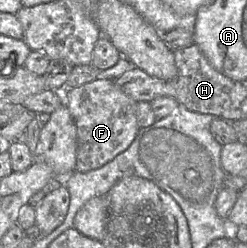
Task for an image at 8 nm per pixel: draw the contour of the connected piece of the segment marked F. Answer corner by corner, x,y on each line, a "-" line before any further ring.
95,79
90,83
63,90
61,93
77,129
76,171
88,172
98,169
131,145
140,129
136,115
137,102
125,94
115,80

